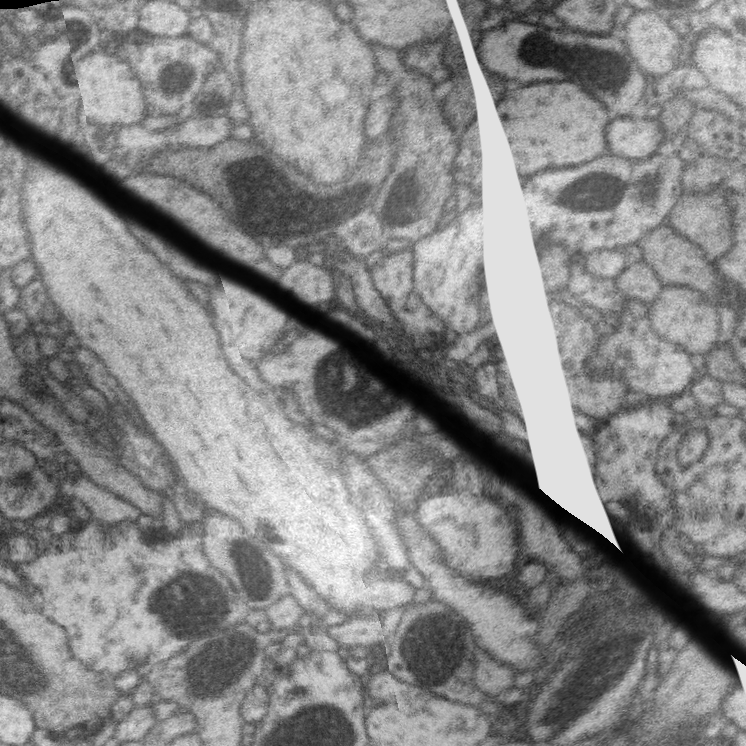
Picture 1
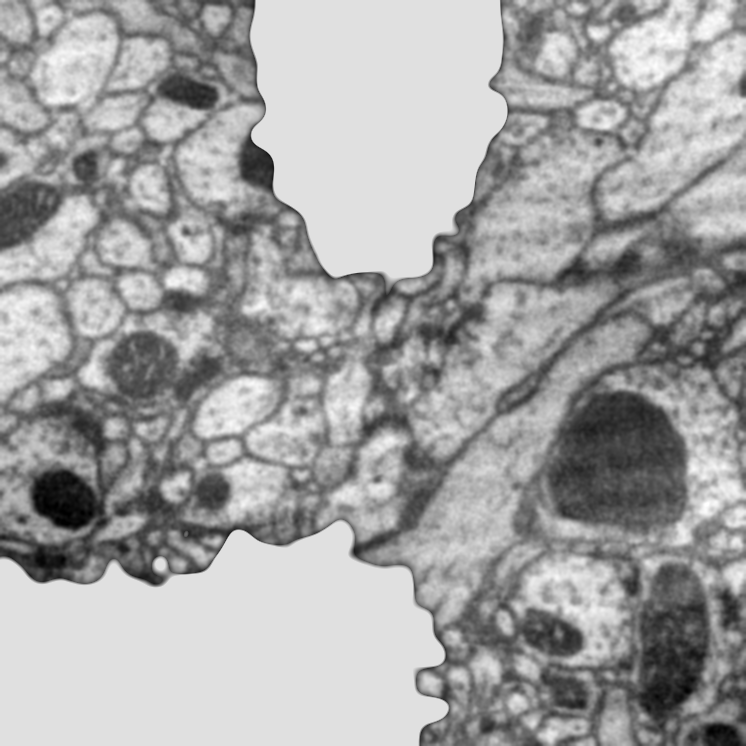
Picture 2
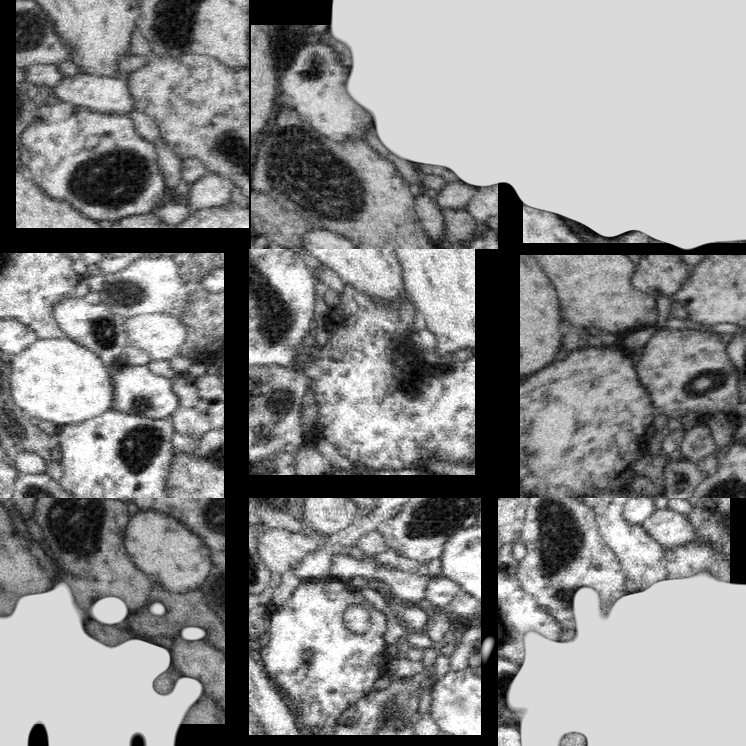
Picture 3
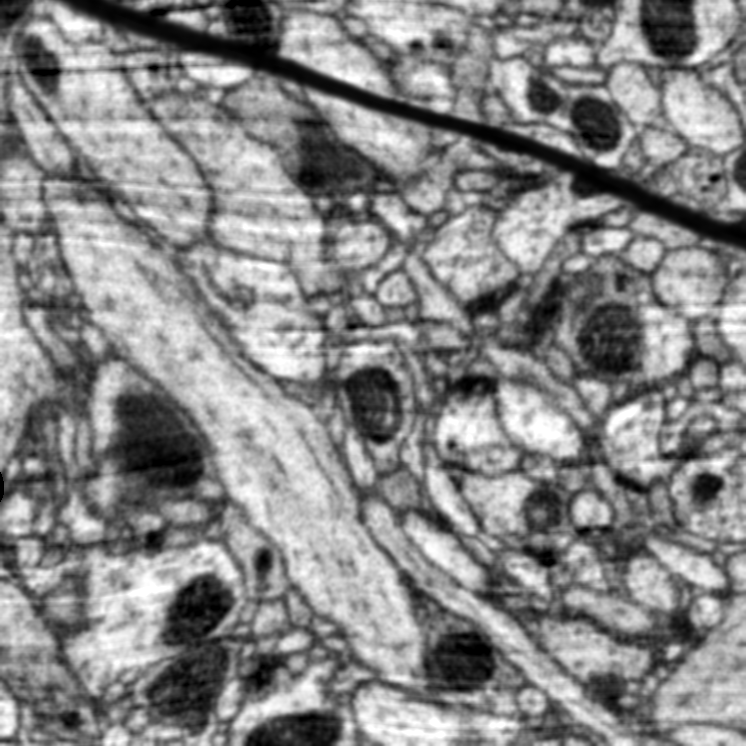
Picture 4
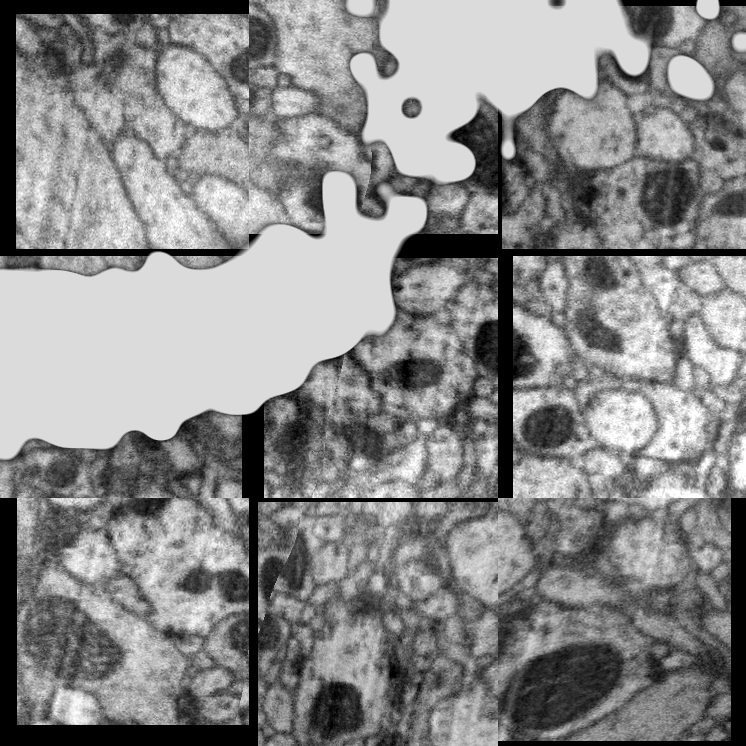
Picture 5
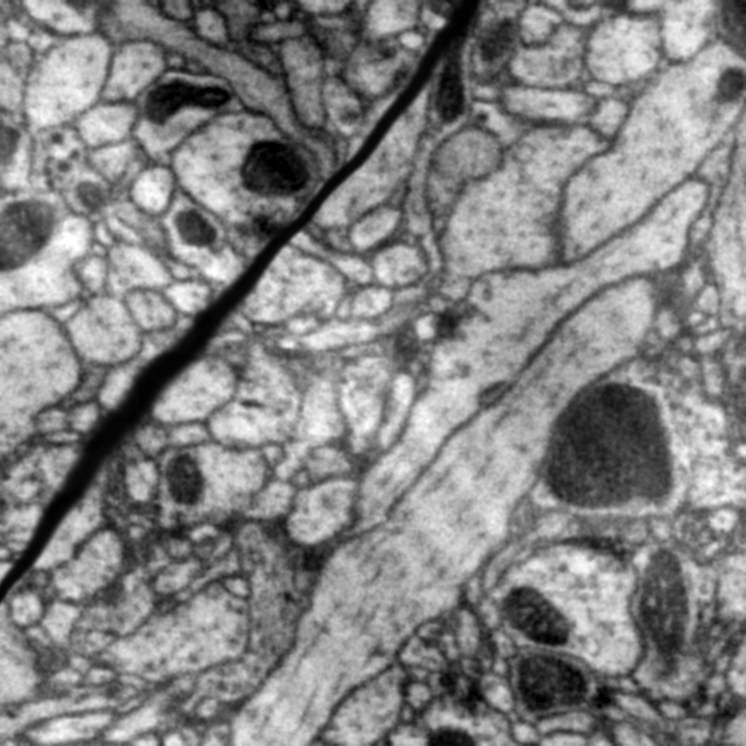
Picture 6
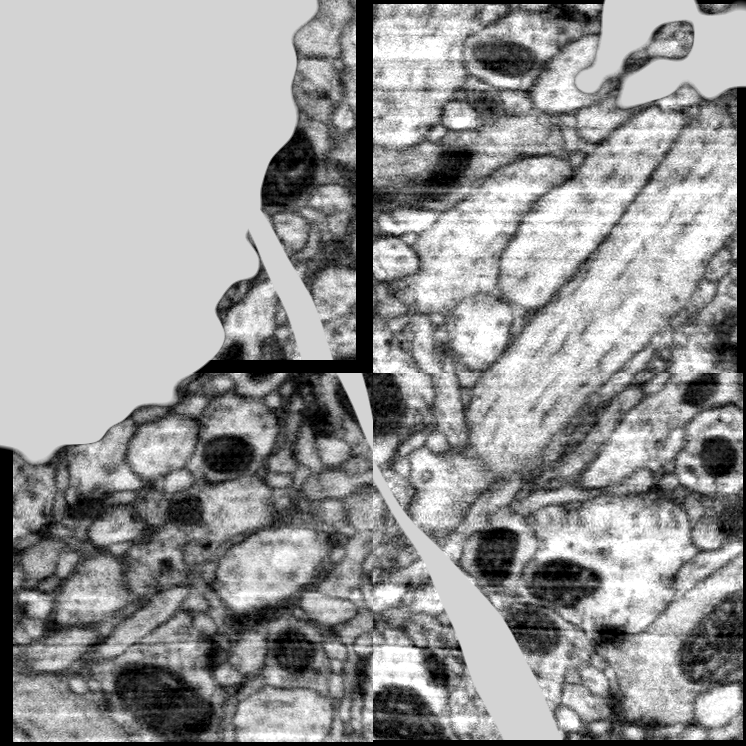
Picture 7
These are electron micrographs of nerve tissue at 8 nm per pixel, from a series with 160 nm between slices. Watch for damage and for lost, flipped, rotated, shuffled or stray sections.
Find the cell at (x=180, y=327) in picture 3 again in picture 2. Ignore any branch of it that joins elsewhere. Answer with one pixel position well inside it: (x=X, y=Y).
(x=140, y=59)

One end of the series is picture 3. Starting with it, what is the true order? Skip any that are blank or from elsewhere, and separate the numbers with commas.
3, 5, 7, 1, 4, 6, 2

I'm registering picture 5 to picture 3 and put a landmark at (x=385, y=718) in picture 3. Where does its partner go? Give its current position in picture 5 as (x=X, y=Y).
(x=405, y=740)

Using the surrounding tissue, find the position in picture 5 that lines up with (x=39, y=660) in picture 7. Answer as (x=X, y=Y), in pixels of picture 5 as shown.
(x=709, y=623)

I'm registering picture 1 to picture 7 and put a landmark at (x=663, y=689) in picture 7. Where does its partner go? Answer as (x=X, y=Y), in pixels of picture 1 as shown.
(x=76, y=714)

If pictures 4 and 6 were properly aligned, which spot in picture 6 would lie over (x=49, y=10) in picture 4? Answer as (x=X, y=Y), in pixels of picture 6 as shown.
(x=706, y=52)

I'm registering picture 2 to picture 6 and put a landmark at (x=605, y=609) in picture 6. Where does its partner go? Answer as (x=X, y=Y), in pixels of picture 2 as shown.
(x=612, y=614)

